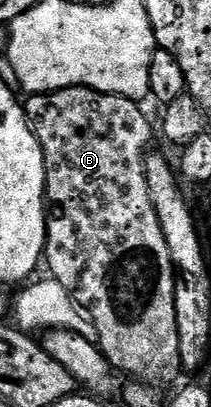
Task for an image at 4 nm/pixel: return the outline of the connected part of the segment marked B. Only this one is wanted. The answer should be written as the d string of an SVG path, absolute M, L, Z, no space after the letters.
M65 87L59 91L45 91L42 95L30 95L24 103L26 120L42 150L46 166L46 249L45 266L50 266L49 278L56 280L69 293L74 302L88 316L94 327L93 338L96 340L103 357L110 362L115 372L123 371L131 380L151 385L170 383L180 372L178 361L178 334L176 333L176 301L174 300L174 266L168 253L168 243L164 241L164 229L156 217L152 197L148 193L146 180L146 156L150 138L156 131L150 128L146 115L135 100L123 95L109 95L103 91L94 91L91 87Z

